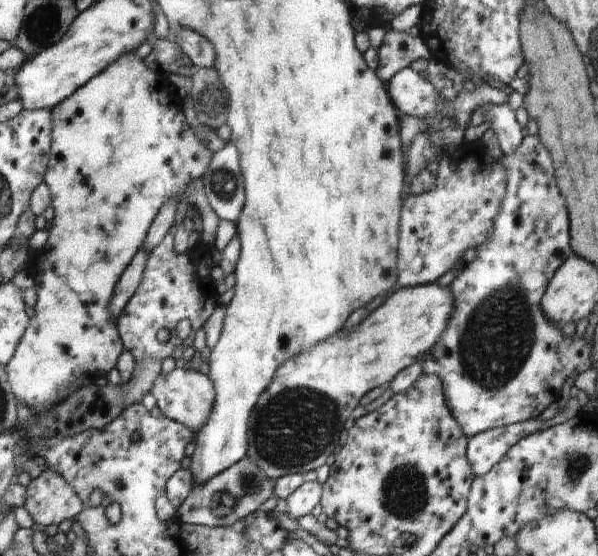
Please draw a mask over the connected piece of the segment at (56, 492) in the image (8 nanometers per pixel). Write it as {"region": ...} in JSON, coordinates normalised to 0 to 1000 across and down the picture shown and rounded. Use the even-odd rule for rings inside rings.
{"region":[[[75,840],[45,878],[40,914],[67,946],[100,944],[109,933],[124,935],[137,919],[139,905],[129,887],[90,845]]]}

